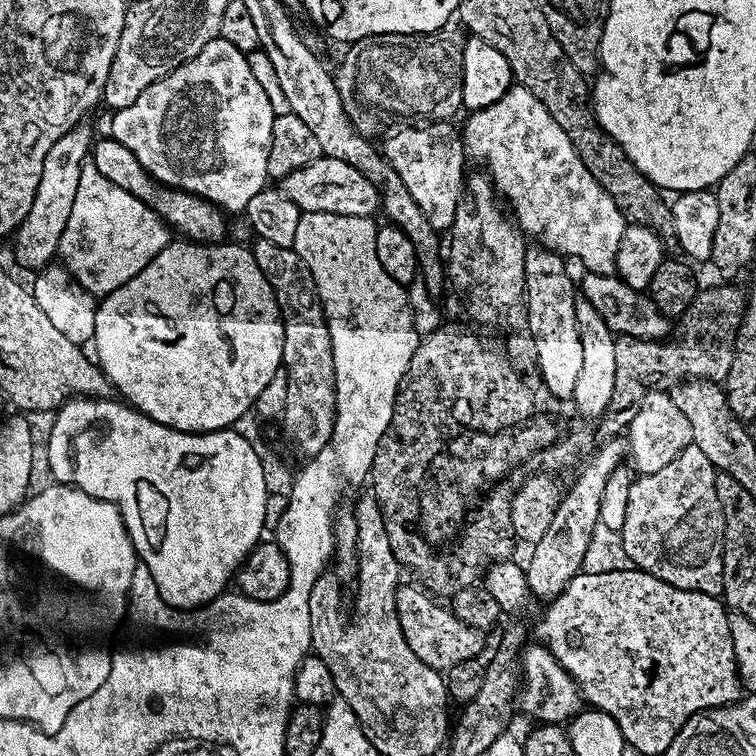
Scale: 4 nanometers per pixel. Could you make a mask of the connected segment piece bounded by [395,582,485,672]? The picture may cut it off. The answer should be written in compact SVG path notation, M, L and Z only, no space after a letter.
M404 582L396 590L396 617L399 618L400 629L410 650L414 651L419 660L439 672L448 671L455 663L477 659L484 648L483 631L466 626L453 615L451 609L445 605L440 606L439 601L425 594L419 587L416 588Z

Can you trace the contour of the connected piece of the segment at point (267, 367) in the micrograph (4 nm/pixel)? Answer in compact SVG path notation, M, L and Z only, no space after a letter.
M176 238L157 253L136 277L130 278L97 303L91 343L96 344L96 352L94 351L96 363L112 383L113 389L117 393L121 392L119 395L133 408L144 412L159 424L176 428L179 432L219 432L222 428L232 428L240 416L250 412L266 382L281 368L284 323L281 308L276 302L270 284L260 272L253 255L247 249L245 251L242 245L230 242L199 244L191 243L184 238Z

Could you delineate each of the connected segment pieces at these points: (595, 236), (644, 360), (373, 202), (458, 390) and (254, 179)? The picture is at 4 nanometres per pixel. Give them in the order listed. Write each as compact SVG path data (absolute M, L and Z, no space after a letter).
M513 86L509 88L506 94L502 94L502 98L498 98L498 102L494 102L485 108L475 109L469 116L472 117L465 122L464 128L462 124L462 139L467 159L469 161L488 160L488 172L492 175L490 183L493 189L502 197L503 203L507 207L508 204L512 207L513 213L511 212L511 215L525 237L540 236L539 243L543 247L549 248L551 252L559 252L561 256L569 261L581 260L588 272L597 272L607 276L613 275L616 271L616 255L618 254L618 248L622 242L622 234L626 227L624 215L618 210L615 198L610 194L606 194L606 190L602 190L602 186L598 186L598 182L594 182L594 174L590 174L590 170L584 165L582 158L578 158L578 150L574 150L570 138L566 138L566 130L562 130L562 126L558 126L558 122L554 122L554 118L550 118L550 110L546 110L546 106L542 106L542 102L538 102L538 98L534 98L534 94L530 94L530 90Z
M732 282L721 284L721 288L697 291L694 305L696 320L685 326L685 336L678 337L676 344L628 338L617 347L616 396L619 399L635 401L645 393L663 389L664 383L675 385L681 378L711 380L714 384L723 385L730 374L730 362L734 362L732 347L744 317L746 292L743 287L735 288L736 284Z
M323 154L317 155L306 166L279 177L278 190L294 206L298 206L301 212L375 217L382 204L381 194L370 182L370 178L354 170L354 166Z
M441 326L428 333L417 343L414 354L410 358L410 366L402 378L402 382L396 391L394 402L394 414L390 418L390 426L386 434L382 434L382 442L378 442L378 450L374 456L372 469L368 475L372 489L371 495L380 507L380 513L384 517L384 526L387 537L390 538L391 552L401 564L416 571L422 580L421 585L431 594L438 598L451 598L456 592L475 585L484 575L487 567L500 560L509 559L512 546L516 544L511 525L510 502L515 492L515 485L507 479L517 468L528 468L532 472L546 472L556 474L556 471L572 467L578 460L583 461L595 451L594 432L587 425L585 419L575 418L570 420L564 414L558 418L557 408L560 407L555 397L549 394L548 388L540 377L533 378L522 376L517 367L514 367L503 355L500 356L490 349L484 348L484 344L472 332L464 328L447 328Z
M221 38L205 39L201 43L196 55L191 56L182 66L178 66L168 76L163 76L158 82L151 84L144 93L130 106L115 109L112 120L111 139L117 140L126 146L127 150L133 152L139 157L139 160L148 170L155 170L154 176L156 180L166 185L178 186L184 192L193 192L225 213L237 212L243 213L244 207L250 202L250 198L254 198L254 194L263 192L269 183L270 177L266 170L266 158L268 157L268 143L272 137L272 121L274 115L271 110L270 100L266 96L266 91L258 84L258 79L254 78L251 68L248 65L248 59L245 53L235 48L230 42Z

